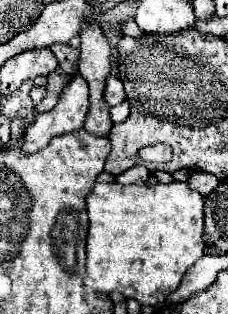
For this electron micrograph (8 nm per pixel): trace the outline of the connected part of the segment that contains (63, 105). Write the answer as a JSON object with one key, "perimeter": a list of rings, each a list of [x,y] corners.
{"perimeter":[[[76,74],[68,86],[62,90],[62,96],[50,112],[36,114],[36,122],[28,128],[22,148],[24,152],[36,152],[44,148],[54,136],[80,130],[88,112],[88,84]]]}

